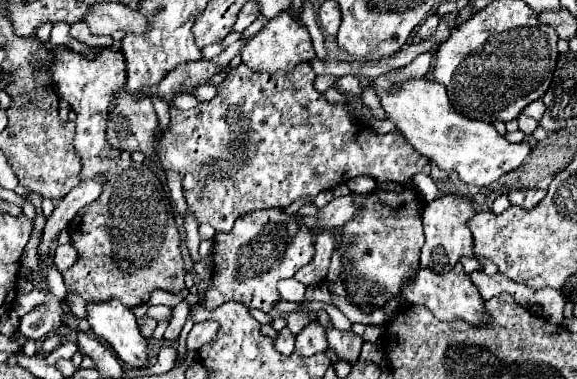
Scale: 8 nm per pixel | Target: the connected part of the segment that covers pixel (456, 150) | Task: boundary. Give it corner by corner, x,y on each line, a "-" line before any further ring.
429,78
405,80
393,84
389,90
383,90
373,82
369,82
369,86
377,92
387,118
395,124
397,132
405,136
405,140
413,148
419,150
431,162
435,162
441,170
455,170
459,178
467,184
489,186
505,172
515,170
531,150
529,144
525,146
525,142
519,144
507,142
505,136
499,136
491,122
469,120
457,114
449,104
445,88
435,80

